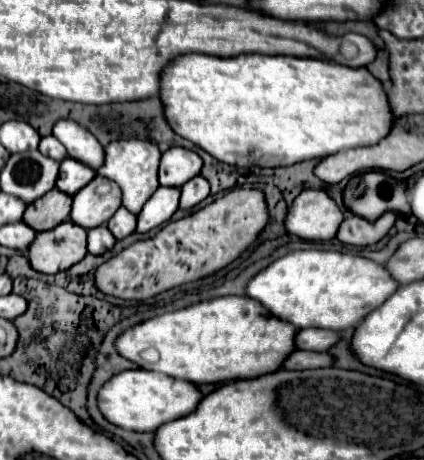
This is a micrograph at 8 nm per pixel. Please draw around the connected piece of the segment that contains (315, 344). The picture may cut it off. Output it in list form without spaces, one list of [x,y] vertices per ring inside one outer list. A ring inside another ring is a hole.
[[[304,328],[298,330],[294,336],[294,346],[296,350],[316,350],[324,352],[328,350],[334,342],[338,340],[338,334],[334,330],[324,330],[324,328]]]

